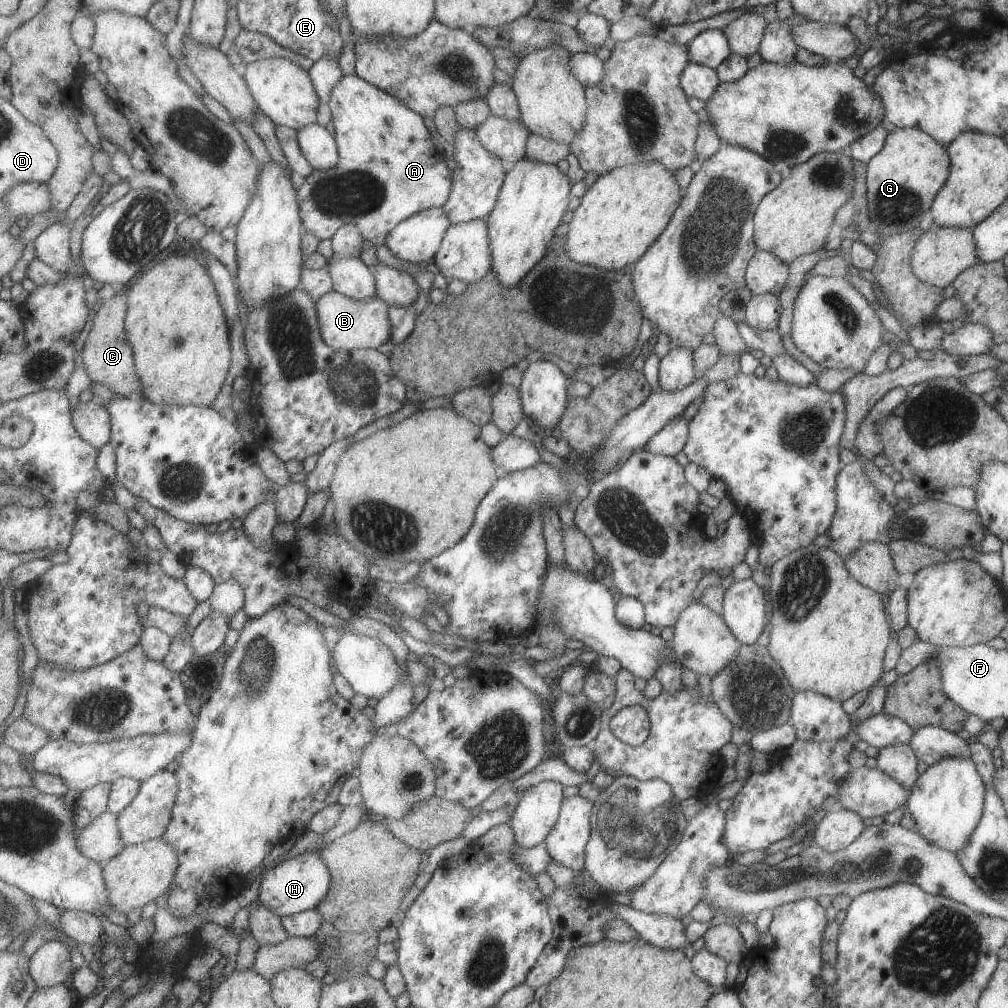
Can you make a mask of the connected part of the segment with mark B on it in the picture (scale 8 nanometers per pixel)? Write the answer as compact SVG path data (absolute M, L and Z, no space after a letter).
M333 291L318 301L318 309L326 343L336 350L377 349L383 344L393 342L395 327L391 317L392 306L379 295L360 301Z

